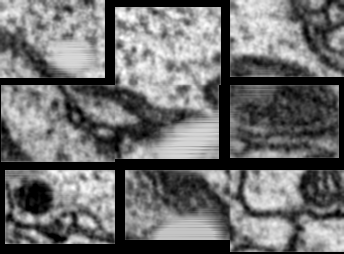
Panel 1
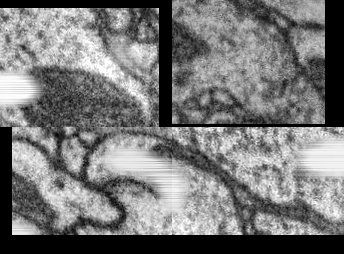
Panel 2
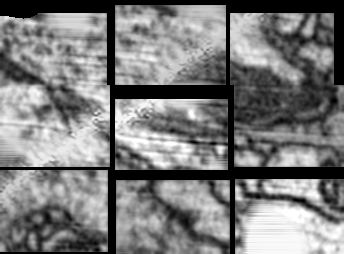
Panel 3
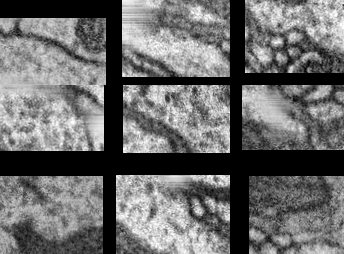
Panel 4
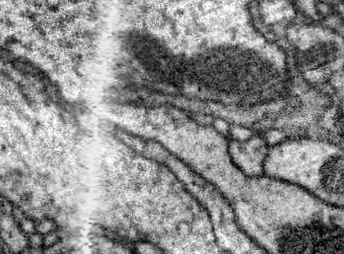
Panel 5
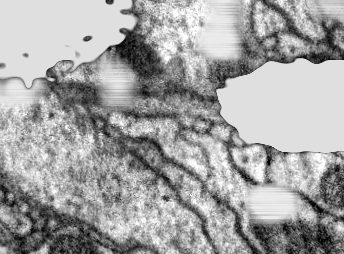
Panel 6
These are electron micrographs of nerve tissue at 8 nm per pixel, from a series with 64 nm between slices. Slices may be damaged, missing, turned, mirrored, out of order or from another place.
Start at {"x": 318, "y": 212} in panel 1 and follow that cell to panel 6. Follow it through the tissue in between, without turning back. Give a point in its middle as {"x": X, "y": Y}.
{"x": 332, "y": 184}

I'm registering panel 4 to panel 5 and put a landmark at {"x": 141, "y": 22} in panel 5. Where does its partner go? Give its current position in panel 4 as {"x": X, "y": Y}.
{"x": 14, "y": 207}

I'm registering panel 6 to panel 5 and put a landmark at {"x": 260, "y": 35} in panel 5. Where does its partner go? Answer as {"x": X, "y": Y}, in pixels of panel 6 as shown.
{"x": 258, "y": 45}

